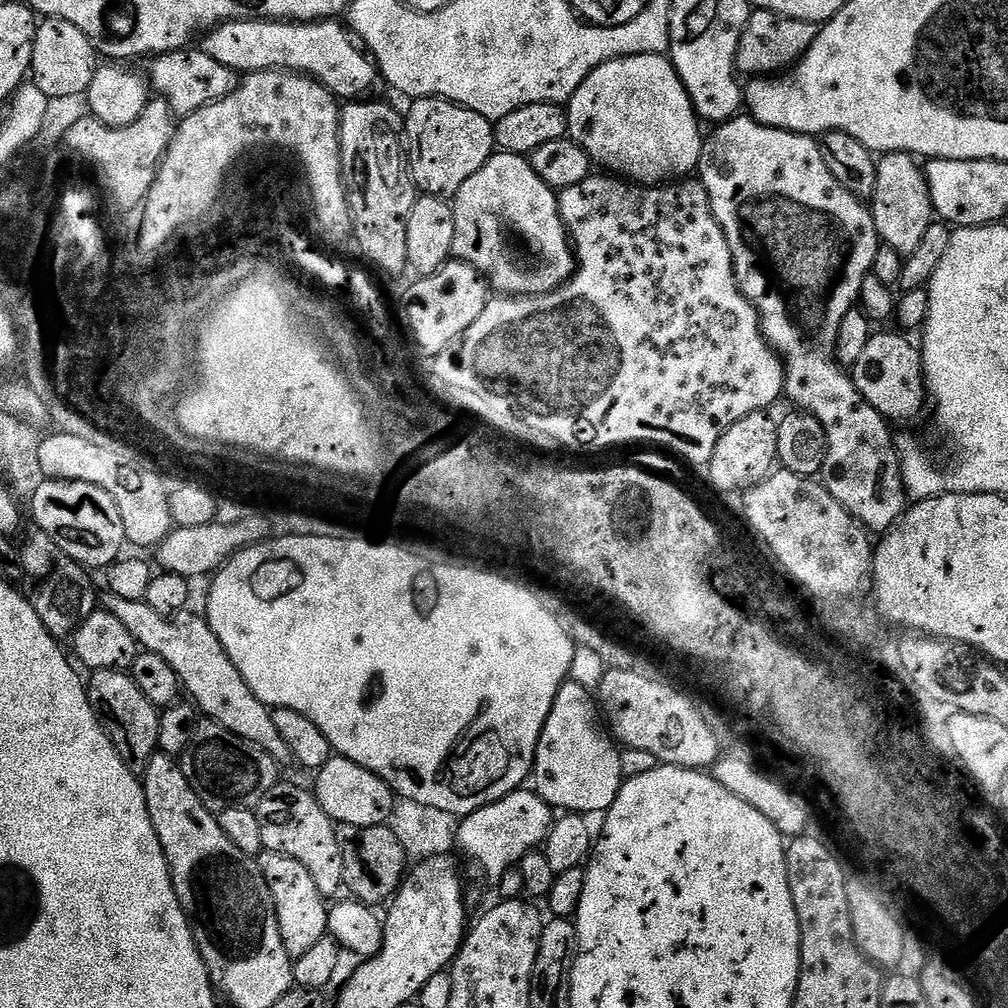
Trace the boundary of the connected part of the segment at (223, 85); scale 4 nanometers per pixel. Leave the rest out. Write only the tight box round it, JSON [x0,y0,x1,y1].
[146,50,238,118]

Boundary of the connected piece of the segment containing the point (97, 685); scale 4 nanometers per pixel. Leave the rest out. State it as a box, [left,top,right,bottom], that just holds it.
[86,670,161,777]

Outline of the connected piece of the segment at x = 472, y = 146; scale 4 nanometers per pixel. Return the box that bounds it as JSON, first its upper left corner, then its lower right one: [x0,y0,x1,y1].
[404,98,497,197]

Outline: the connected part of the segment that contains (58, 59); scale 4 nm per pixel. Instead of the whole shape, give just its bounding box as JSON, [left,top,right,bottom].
[30,18,97,101]

